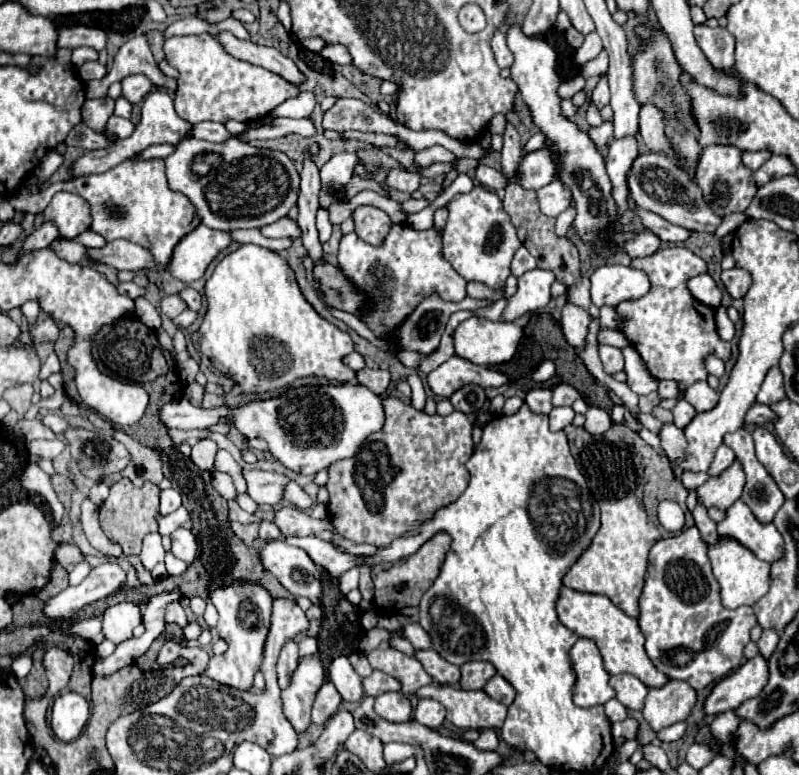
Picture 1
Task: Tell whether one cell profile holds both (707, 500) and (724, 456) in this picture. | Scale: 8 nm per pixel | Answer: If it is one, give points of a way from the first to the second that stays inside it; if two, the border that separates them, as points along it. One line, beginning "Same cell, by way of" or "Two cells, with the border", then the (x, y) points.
Two cells, with the border (711, 476), (720, 475), (721, 473), (723, 473), (723, 471), (726, 471), (729, 467), (731, 467), (731, 465), (735, 463), (736, 460)

